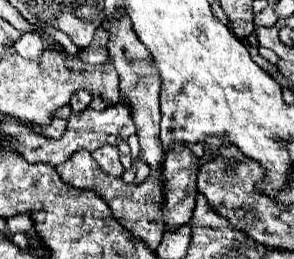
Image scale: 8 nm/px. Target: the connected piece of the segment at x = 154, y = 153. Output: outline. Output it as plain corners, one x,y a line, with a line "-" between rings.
118,19
116,23
104,23
102,25
106,31
110,31
110,57
114,61
114,67
120,75
120,91
126,95
126,103
132,107
132,117
136,123
136,135
140,139
142,147
142,161
146,161
150,167
162,165
164,161
164,149
158,139
158,125
160,125
160,109
158,109
158,93
160,93
160,77
156,69
152,67
152,59
148,49
138,41
136,33
130,27
128,19

